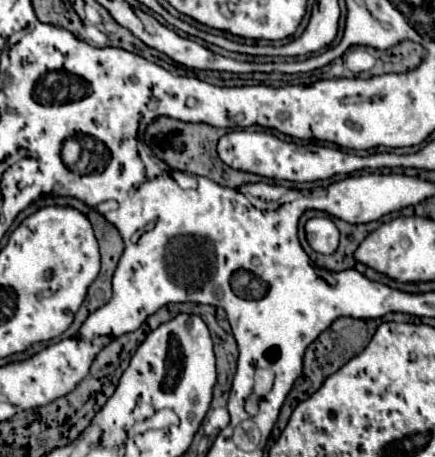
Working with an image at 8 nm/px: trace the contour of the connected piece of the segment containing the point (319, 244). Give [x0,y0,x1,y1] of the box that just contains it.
[304,216,338,254]

